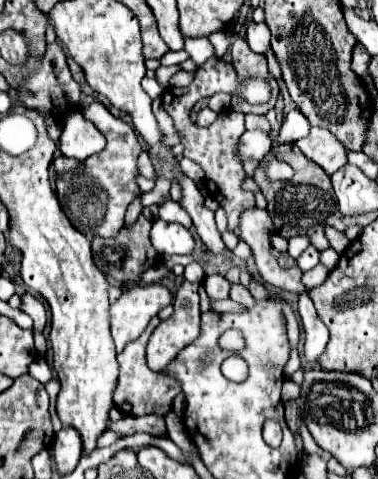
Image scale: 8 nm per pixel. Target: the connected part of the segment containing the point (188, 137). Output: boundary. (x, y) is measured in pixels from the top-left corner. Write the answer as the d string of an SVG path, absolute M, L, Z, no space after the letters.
M209 58L195 74L195 80L185 88L183 94L175 96L171 102L169 102L169 90L165 92L163 96L163 108L167 110L167 114L173 118L175 122L175 130L177 134L181 136L181 144L185 146L183 150L183 156L197 162L203 172L205 172L205 186L207 186L207 192L213 194L219 204L225 208L227 212L227 218L229 218L229 230L237 234L237 220L239 220L239 214L253 206L255 204L255 198L253 198L253 192L245 190L243 188L243 180L245 180L245 172L243 172L243 166L241 166L241 160L237 158L237 142L239 138L243 136L245 132L245 122L243 122L243 114L241 112L221 112L219 118L209 126L209 128L197 128L191 120L189 120L189 112L193 108L195 102L191 100L197 100L199 96L199 80L237 80L237 72L233 70L231 64L227 64L225 60L221 58Z

